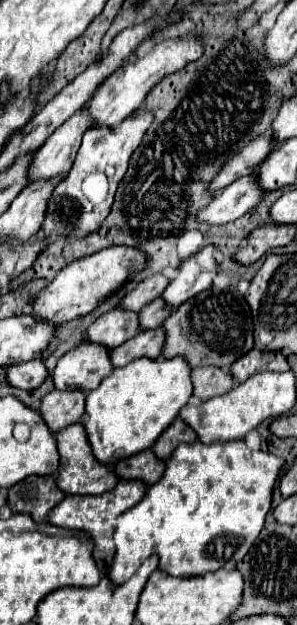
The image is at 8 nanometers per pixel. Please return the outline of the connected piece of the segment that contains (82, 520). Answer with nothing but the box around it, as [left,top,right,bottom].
[48,479,146,573]

